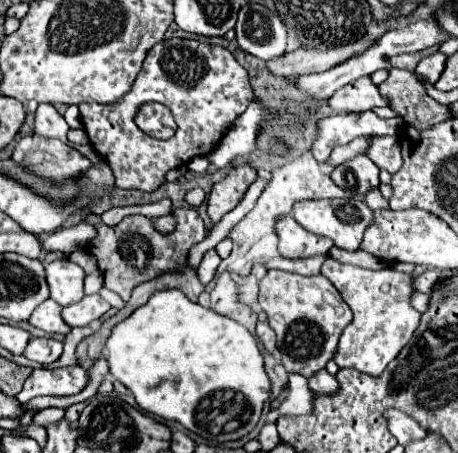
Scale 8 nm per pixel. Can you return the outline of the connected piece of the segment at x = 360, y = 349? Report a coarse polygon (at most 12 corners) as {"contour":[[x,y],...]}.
{"contour":[[328,257],[350,305],[334,363],[378,377],[420,323],[412,275]]}

